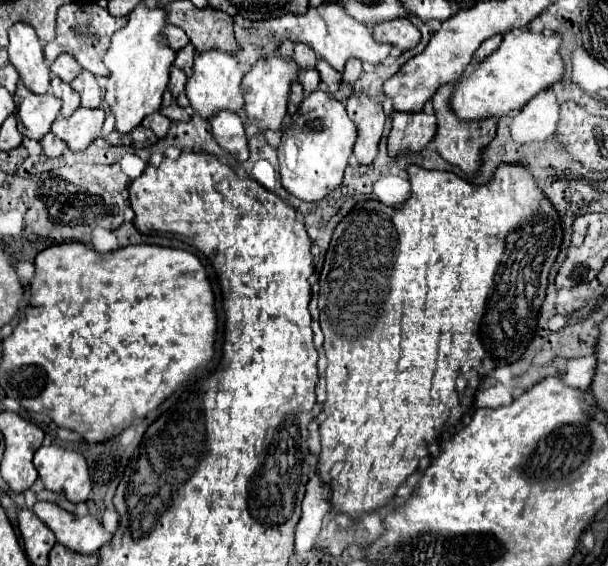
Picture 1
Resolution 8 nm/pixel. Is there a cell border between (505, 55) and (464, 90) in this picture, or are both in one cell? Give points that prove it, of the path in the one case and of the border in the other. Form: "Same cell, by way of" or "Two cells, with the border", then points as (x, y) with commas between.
Same cell, by way of (496, 85)

